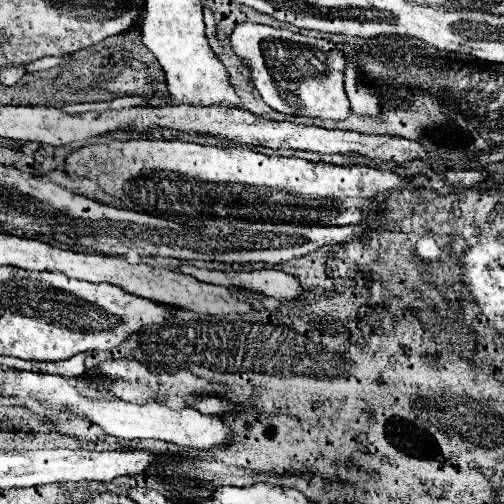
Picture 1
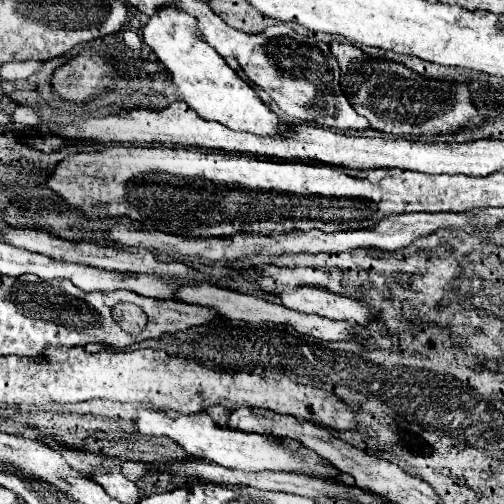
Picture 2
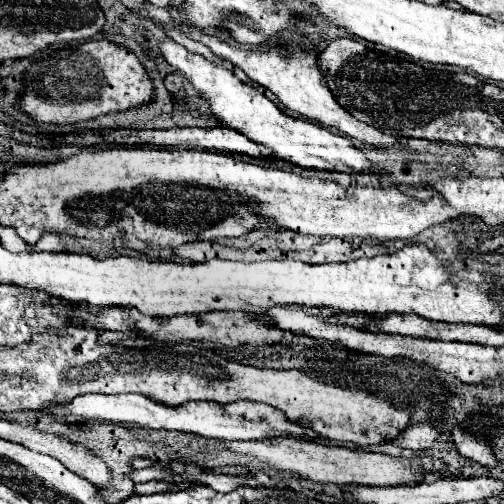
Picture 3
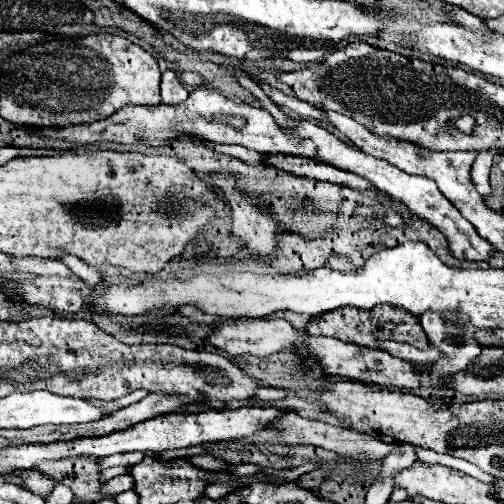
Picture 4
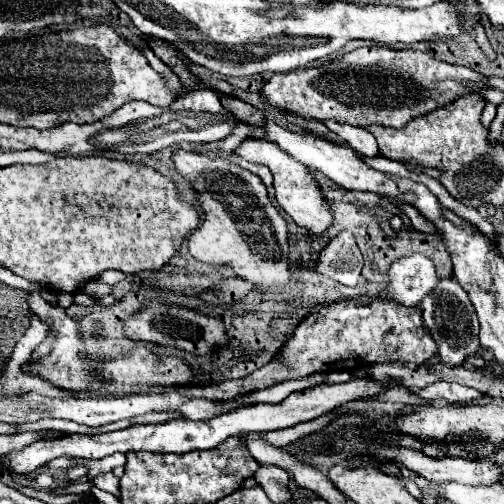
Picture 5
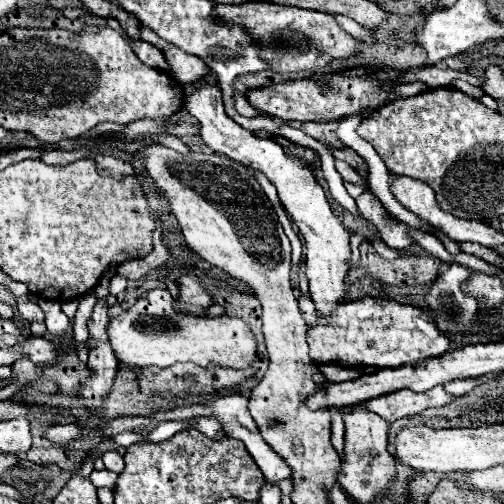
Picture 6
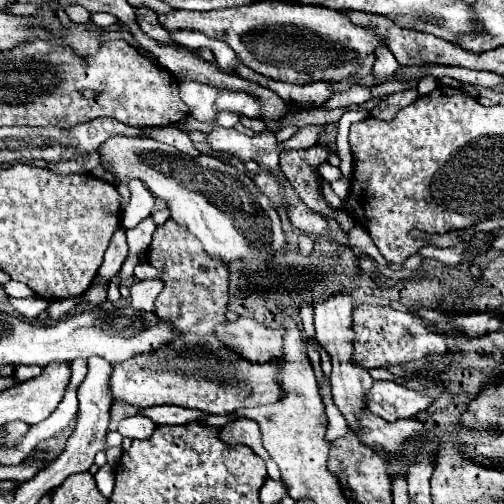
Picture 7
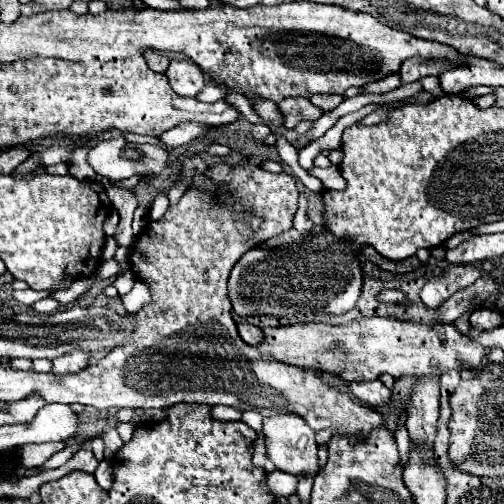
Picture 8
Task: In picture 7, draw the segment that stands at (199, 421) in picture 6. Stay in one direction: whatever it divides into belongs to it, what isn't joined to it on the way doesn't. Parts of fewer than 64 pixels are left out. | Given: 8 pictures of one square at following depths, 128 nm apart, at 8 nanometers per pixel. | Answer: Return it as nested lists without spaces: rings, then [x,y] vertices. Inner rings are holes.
[[[240,418],[226,424],[220,429],[220,438],[229,445],[246,444],[254,448],[260,458],[268,458],[264,446],[260,444],[260,430],[256,428],[254,420]]]

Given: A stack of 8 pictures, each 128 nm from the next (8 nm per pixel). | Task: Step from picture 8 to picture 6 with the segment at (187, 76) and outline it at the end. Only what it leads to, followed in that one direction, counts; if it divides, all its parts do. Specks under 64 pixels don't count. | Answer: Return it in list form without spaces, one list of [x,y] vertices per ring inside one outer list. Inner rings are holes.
[[[206,84],[192,96],[186,96],[186,104],[190,114],[200,122],[200,136],[204,144],[224,154],[252,170],[258,170],[268,176],[268,180],[276,186],[278,198],[290,218],[296,222],[300,234],[306,238],[306,278],[310,284],[310,296],[316,304],[316,314],[328,314],[342,302],[346,290],[346,262],[350,260],[350,232],[344,224],[334,216],[322,186],[314,178],[312,170],[296,156],[286,154],[286,150],[272,138],[256,138],[250,130],[244,130],[236,124],[226,112],[222,104],[222,92],[216,84]]]

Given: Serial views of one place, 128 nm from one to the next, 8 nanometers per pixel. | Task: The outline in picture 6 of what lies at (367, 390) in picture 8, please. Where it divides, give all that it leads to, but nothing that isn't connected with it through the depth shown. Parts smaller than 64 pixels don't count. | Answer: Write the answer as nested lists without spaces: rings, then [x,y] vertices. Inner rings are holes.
[[[434,386],[432,390],[426,392],[412,392],[412,390],[396,390],[390,394],[384,394],[380,398],[372,398],[364,404],[364,408],[368,408],[370,412],[380,414],[386,422],[394,422],[398,418],[410,416],[410,414],[418,414],[426,408],[434,408],[434,406],[446,406],[452,400],[456,400],[458,396],[448,394],[444,390],[444,386]]]

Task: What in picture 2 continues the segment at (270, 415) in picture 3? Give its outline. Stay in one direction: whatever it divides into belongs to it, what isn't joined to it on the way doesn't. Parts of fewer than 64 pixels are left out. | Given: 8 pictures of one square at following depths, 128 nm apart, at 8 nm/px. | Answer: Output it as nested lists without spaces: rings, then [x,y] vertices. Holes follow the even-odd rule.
[[[212,406],[212,408],[208,408],[208,410],[204,410],[208,416],[212,416],[212,420],[216,420],[216,424],[220,424],[220,426],[228,426],[228,414],[230,414],[230,410],[226,410],[226,408],[220,408],[220,406]]]

